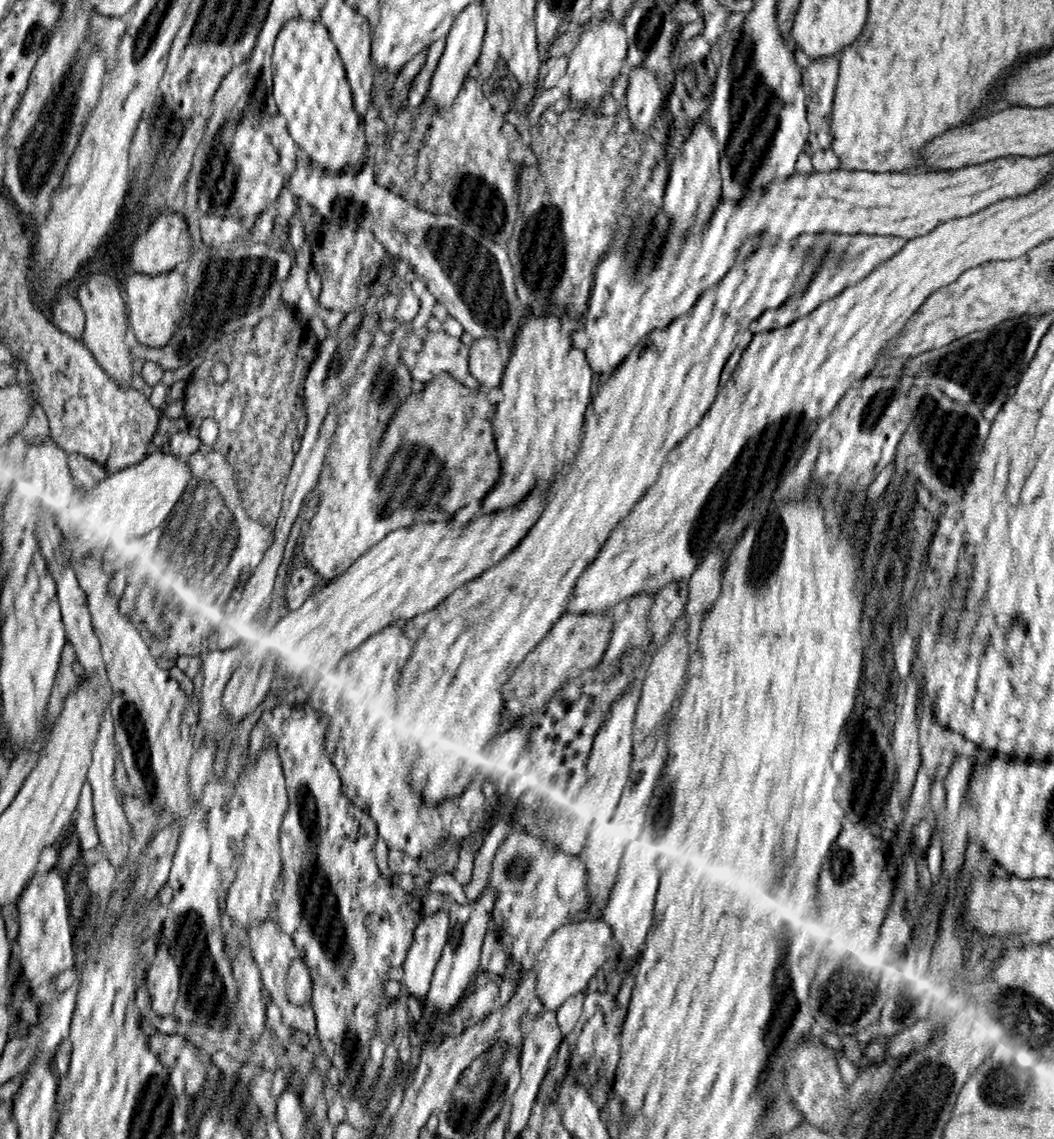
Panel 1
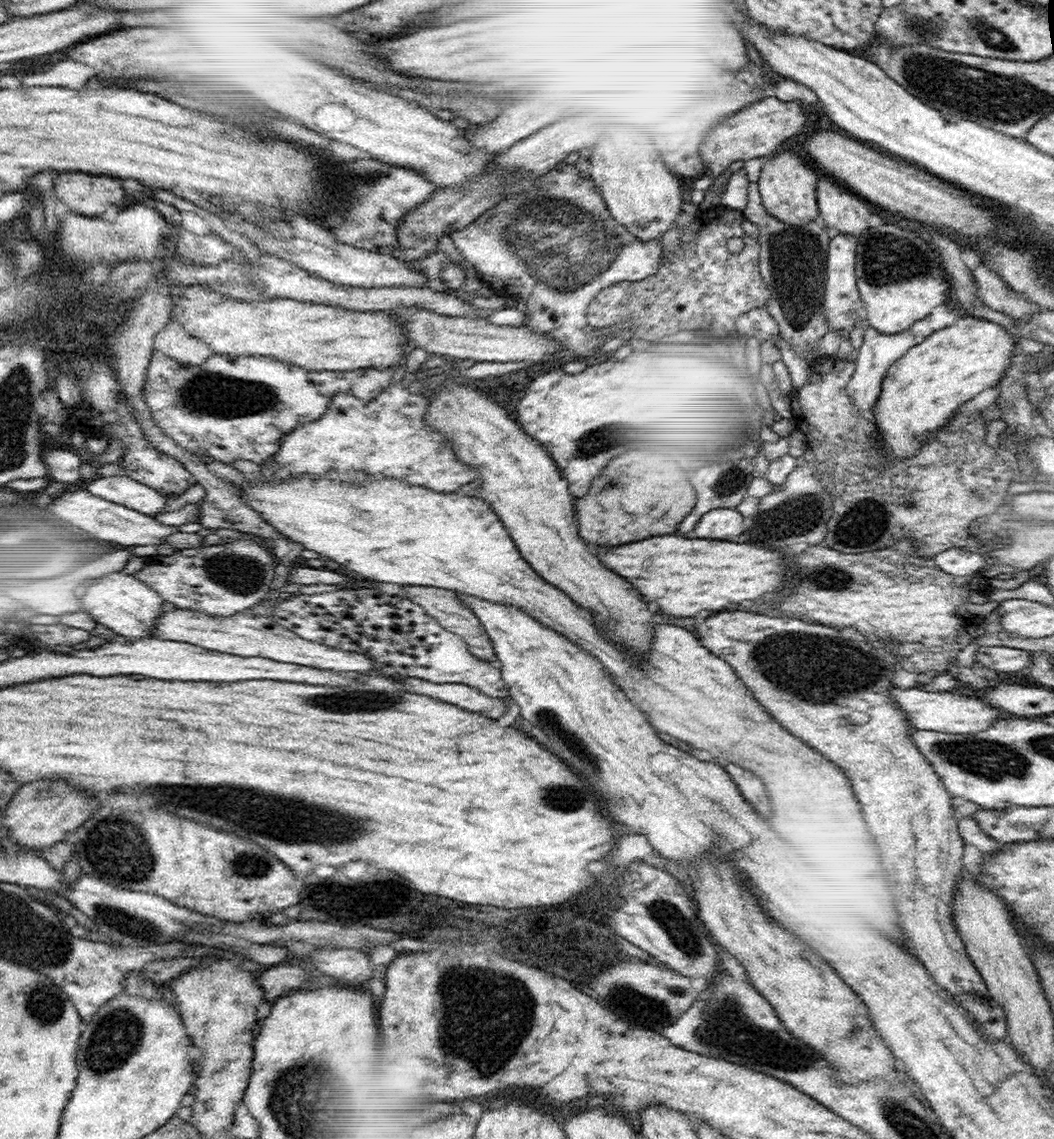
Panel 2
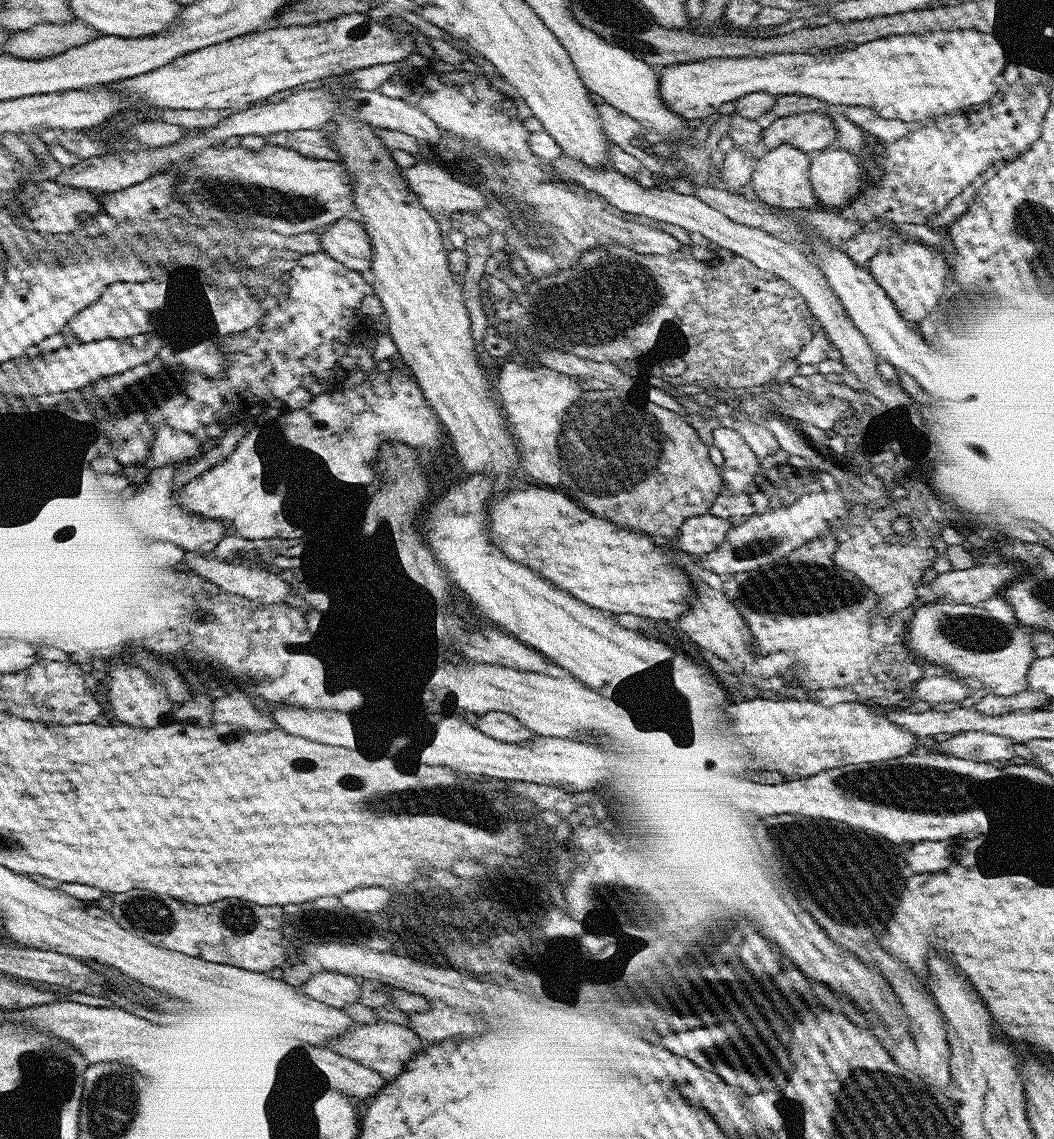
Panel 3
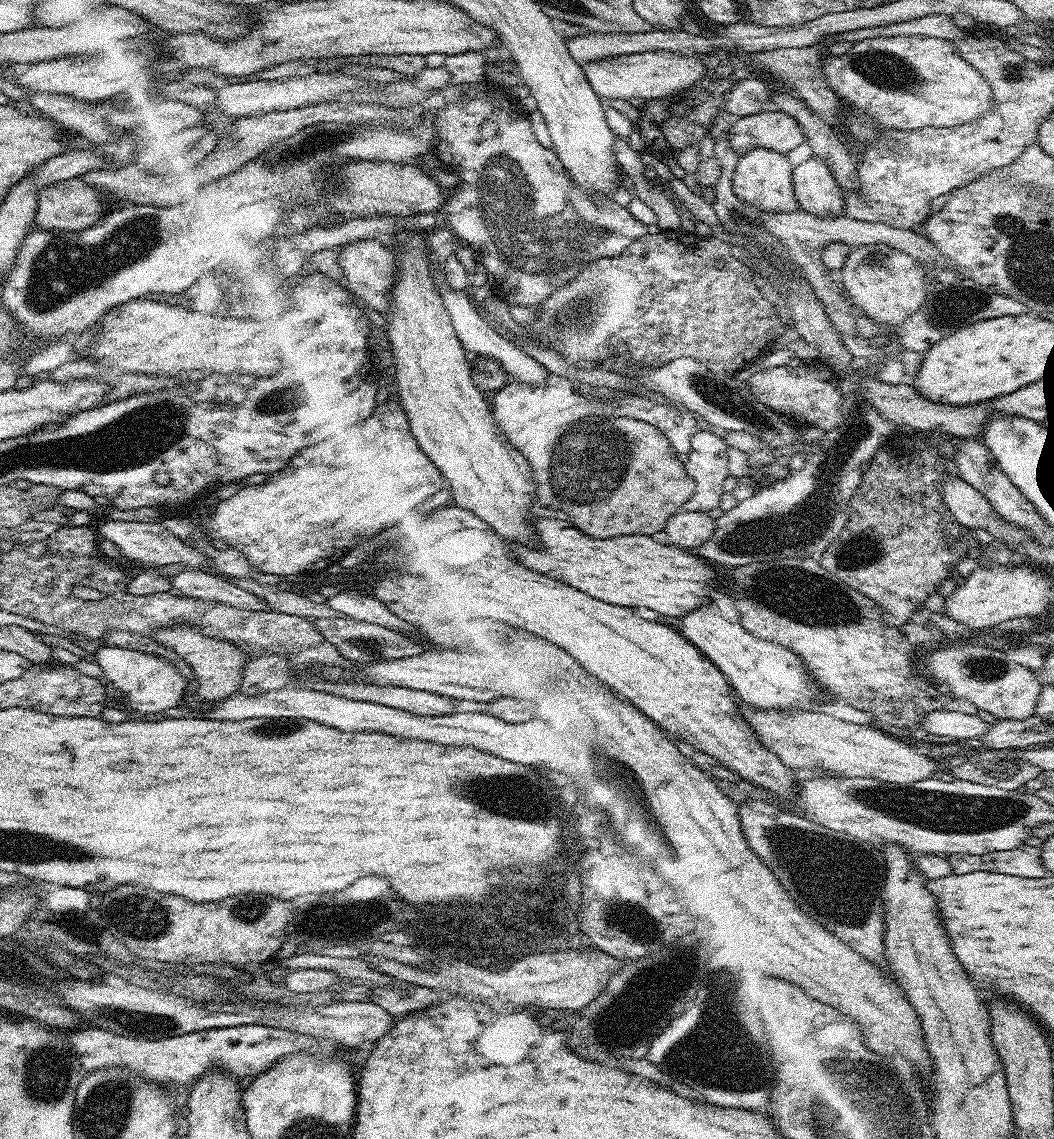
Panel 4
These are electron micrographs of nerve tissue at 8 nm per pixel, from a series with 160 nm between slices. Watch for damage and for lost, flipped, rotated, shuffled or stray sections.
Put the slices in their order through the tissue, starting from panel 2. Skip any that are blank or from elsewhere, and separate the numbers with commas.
2, 1, 4, 3

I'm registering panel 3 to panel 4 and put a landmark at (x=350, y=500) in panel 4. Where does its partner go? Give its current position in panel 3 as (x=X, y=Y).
(x=342, y=444)

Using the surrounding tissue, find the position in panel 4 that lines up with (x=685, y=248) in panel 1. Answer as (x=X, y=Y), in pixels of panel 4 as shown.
(x=828, y=739)

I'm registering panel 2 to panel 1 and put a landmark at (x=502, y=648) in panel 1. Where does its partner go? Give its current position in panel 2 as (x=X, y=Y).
(x=448, y=574)

